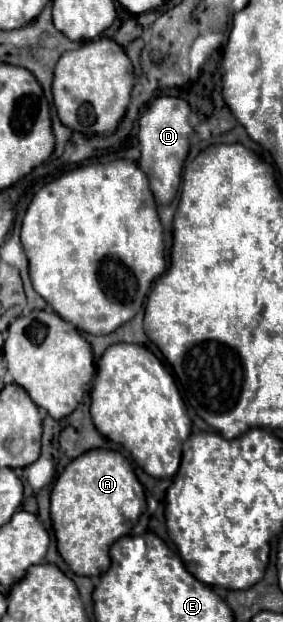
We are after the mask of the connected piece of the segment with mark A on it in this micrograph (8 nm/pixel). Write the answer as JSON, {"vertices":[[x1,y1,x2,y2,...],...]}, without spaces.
{"vertices":[[91,450,75,458,50,492,50,514,57,550,79,576,99,576,109,568,109,546,131,532,139,520,145,494,129,460,115,450]]}

